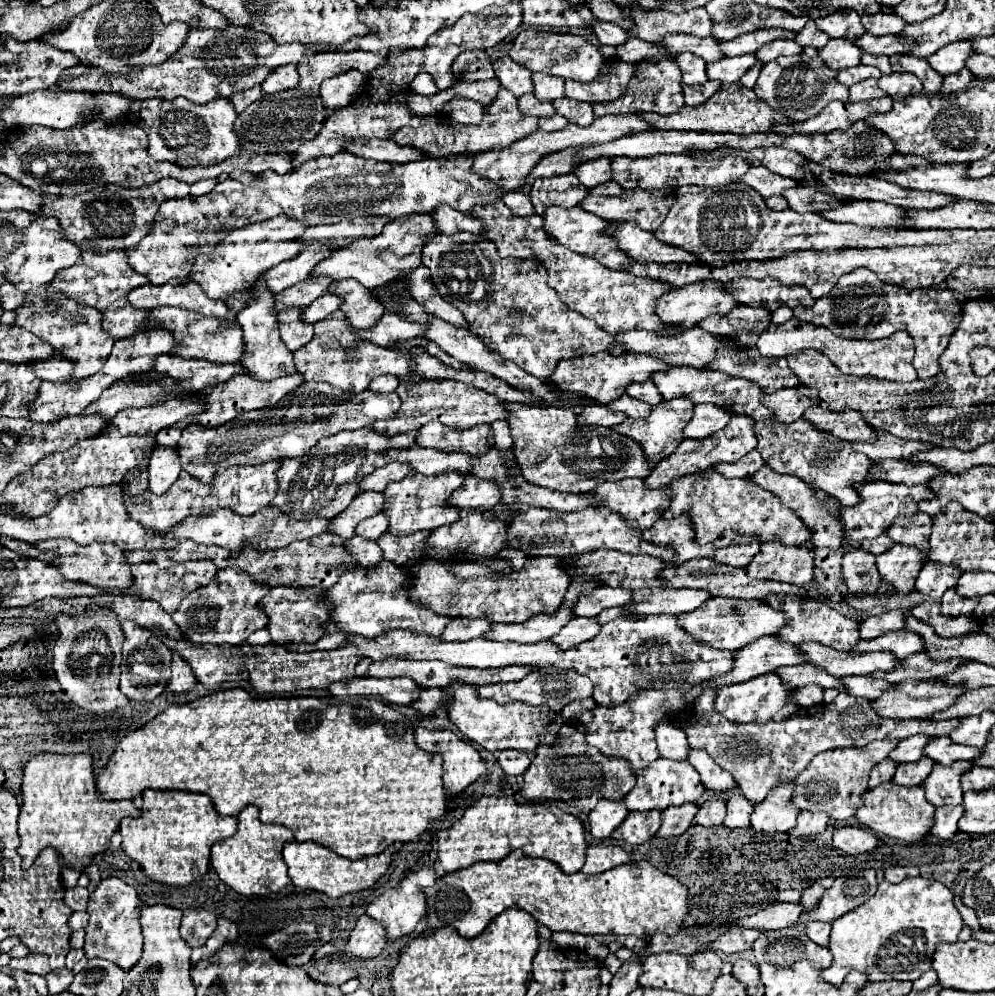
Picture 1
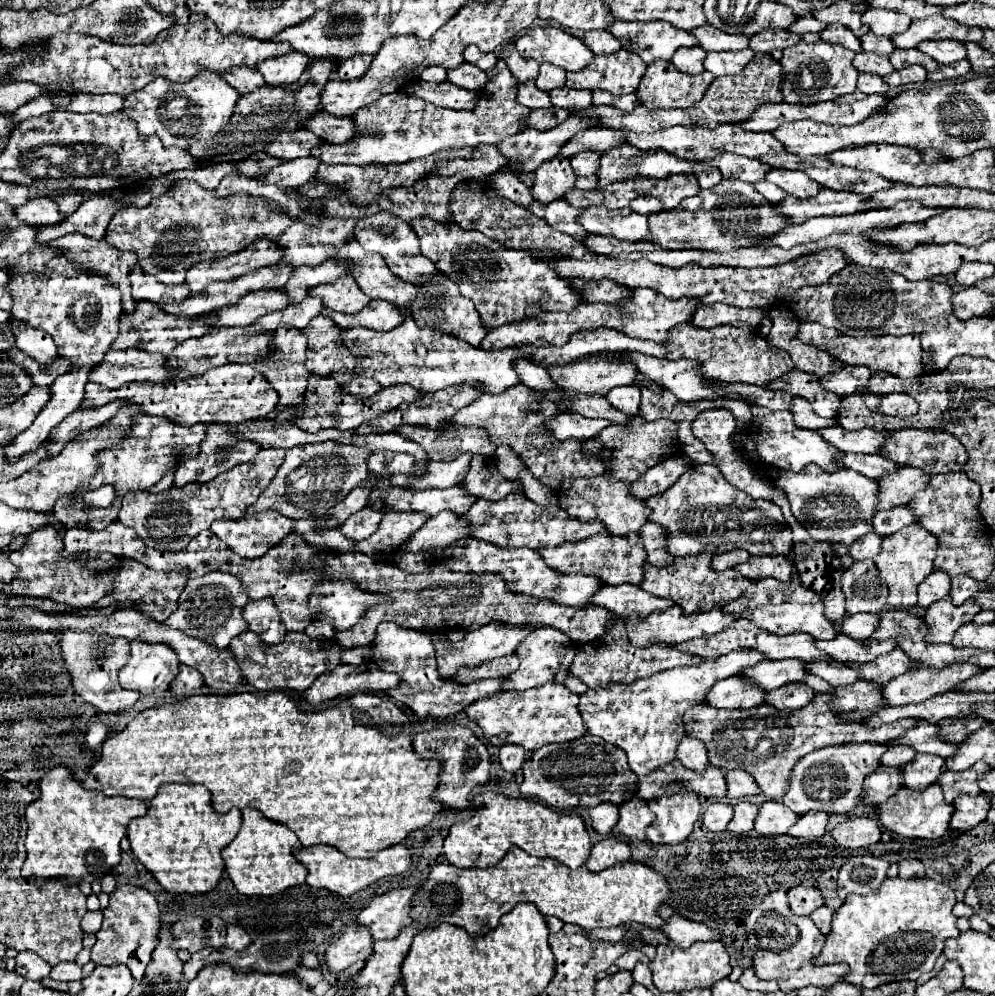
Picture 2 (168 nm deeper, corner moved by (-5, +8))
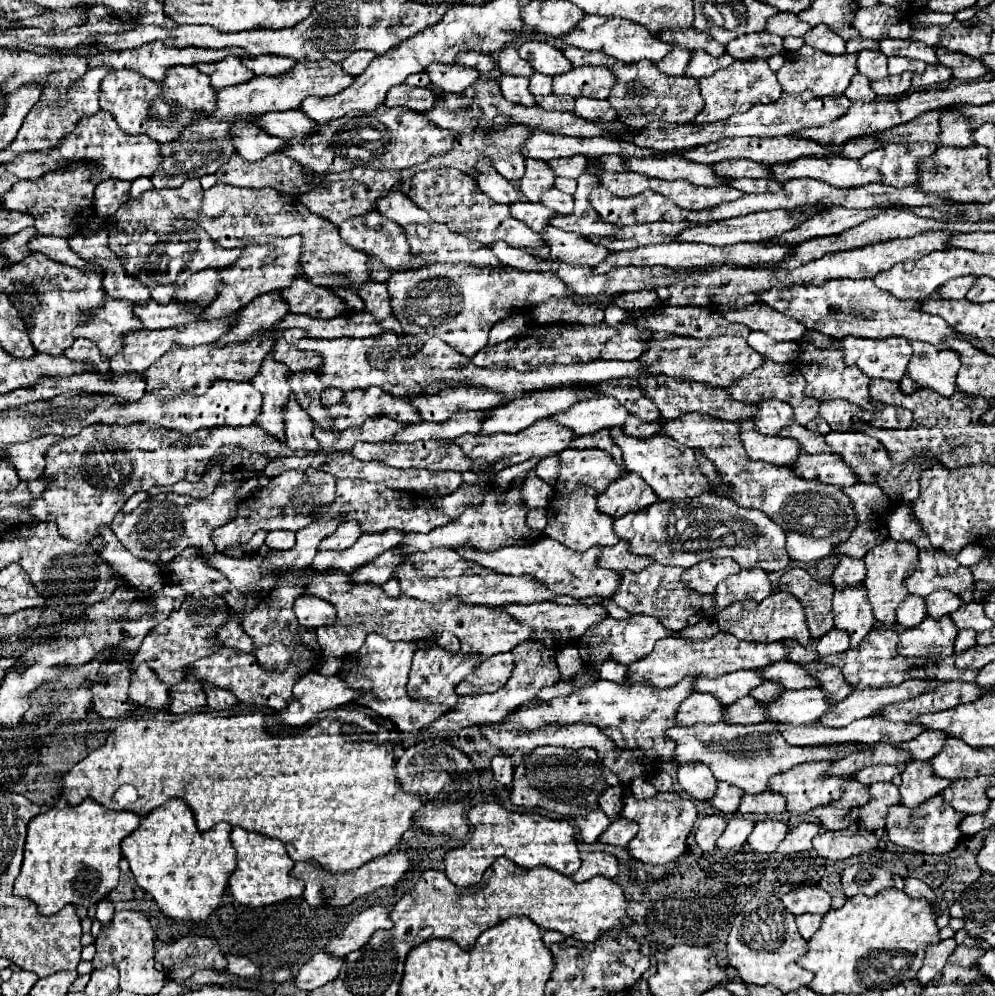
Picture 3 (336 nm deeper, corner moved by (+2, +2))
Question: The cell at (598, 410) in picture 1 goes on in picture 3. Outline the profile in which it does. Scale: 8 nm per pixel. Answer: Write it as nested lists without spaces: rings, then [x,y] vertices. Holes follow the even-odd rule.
[[[545,419],[533,423],[529,429],[523,429],[521,433],[493,433],[493,435],[477,435],[477,437],[457,437],[453,443],[461,445],[469,457],[473,457],[475,465],[473,471],[501,471],[509,465],[517,465],[525,459],[541,459],[549,453],[559,453],[561,449],[569,447],[571,441],[575,441],[575,433],[571,429],[565,429],[565,425],[557,423],[555,419]]]

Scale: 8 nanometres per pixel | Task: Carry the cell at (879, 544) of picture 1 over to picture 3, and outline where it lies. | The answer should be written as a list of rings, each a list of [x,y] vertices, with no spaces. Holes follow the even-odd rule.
[[[839,555],[831,583],[835,587],[841,587],[841,585],[857,585],[863,579],[865,579],[865,561],[853,559],[853,557],[847,557],[847,555]]]

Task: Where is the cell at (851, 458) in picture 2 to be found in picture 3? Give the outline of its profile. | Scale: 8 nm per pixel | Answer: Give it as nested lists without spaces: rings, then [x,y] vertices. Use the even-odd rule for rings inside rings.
[[[803,453],[801,461],[793,465],[793,469],[797,469],[801,477],[813,477],[821,483],[831,483],[841,487],[849,487],[859,481],[853,467],[833,453],[819,453],[819,455]]]

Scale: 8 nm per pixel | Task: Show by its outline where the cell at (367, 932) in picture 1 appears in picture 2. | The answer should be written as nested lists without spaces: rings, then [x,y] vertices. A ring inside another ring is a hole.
[[[352,925],[348,927],[326,951],[324,965],[330,973],[340,973],[358,961],[366,961],[372,955],[372,935],[366,927]]]

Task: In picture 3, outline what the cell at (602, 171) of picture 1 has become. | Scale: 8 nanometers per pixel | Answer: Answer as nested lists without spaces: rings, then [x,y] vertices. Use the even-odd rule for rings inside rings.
[[[569,157],[569,159],[553,159],[549,161],[549,167],[553,169],[553,173],[557,173],[557,177],[567,177],[567,179],[577,179],[587,165],[587,157]]]

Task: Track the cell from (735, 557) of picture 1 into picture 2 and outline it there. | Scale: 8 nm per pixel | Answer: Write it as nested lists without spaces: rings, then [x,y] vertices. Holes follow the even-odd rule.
[[[734,549],[728,553],[720,553],[712,557],[712,567],[714,571],[726,571],[726,569],[734,569],[738,563],[744,563],[744,559],[748,559],[748,551],[744,549]]]

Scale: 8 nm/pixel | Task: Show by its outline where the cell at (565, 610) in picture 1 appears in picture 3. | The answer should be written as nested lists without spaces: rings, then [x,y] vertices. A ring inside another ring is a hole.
[[[435,643],[419,647],[413,657],[407,691],[413,699],[421,699],[421,701],[429,701],[429,703],[443,703],[443,705],[453,707],[459,699],[459,695],[455,693],[455,685],[461,683],[469,673],[473,673],[481,663],[483,663],[481,653],[469,653],[469,655],[463,655],[461,651],[449,653]]]

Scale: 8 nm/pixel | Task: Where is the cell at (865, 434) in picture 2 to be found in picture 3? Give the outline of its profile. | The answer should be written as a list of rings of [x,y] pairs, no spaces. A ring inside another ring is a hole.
[[[789,423],[785,427],[785,433],[779,433],[779,435],[781,437],[795,437],[799,441],[801,449],[805,449],[805,453],[829,453],[829,445],[825,443],[825,435],[813,433],[799,423]]]

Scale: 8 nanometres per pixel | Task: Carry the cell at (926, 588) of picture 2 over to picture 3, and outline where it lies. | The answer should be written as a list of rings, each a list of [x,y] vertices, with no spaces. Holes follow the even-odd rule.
[[[909,595],[897,607],[897,623],[903,625],[905,629],[917,627],[925,617],[927,617],[927,605],[925,605],[925,599],[923,597]]]

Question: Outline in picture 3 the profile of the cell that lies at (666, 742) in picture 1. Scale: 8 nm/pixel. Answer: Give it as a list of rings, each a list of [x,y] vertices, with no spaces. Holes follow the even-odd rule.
[[[681,763],[677,767],[677,779],[683,791],[699,801],[707,801],[717,785],[717,779],[709,773],[709,767],[701,763]]]

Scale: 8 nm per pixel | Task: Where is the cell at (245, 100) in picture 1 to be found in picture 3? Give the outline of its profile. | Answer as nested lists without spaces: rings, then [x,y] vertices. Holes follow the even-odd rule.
[[[229,55],[217,63],[205,63],[205,65],[197,65],[197,69],[205,75],[209,75],[213,89],[223,89],[229,85],[239,85],[245,81],[251,81],[255,75],[241,63],[239,57]]]

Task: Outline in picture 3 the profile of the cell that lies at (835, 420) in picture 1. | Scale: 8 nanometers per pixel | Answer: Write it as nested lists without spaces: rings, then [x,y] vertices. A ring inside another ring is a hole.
[[[769,399],[769,401],[761,401],[757,403],[759,411],[755,421],[757,431],[765,433],[765,435],[777,435],[785,425],[789,425],[793,421],[793,409],[791,405],[777,401],[777,399]]]

